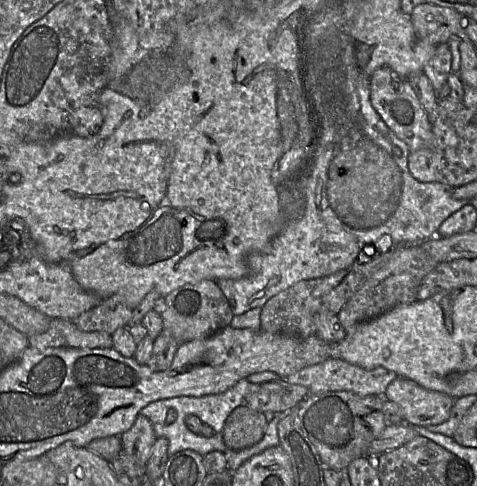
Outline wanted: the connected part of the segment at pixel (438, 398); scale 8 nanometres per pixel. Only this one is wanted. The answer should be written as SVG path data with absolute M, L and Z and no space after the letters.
M401 376L388 385L384 399L399 405L403 423L425 427L446 421L455 403L448 394L426 389Z

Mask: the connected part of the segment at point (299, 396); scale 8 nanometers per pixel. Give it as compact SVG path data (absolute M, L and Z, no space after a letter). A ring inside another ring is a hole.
M279 379L262 383L259 391L246 396L244 404L262 413L279 413L293 410L308 395L309 390L305 386Z

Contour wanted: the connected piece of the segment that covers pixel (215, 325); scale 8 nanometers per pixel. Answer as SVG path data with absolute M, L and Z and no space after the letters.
M202 280L173 290L165 296L165 309L161 314L163 330L169 332L179 345L213 336L230 326L233 316L229 301L213 280Z

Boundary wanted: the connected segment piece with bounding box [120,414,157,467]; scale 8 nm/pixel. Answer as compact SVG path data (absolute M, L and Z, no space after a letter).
M138 414L133 425L120 437L123 450L140 465L146 467L157 439L150 420L146 416Z

